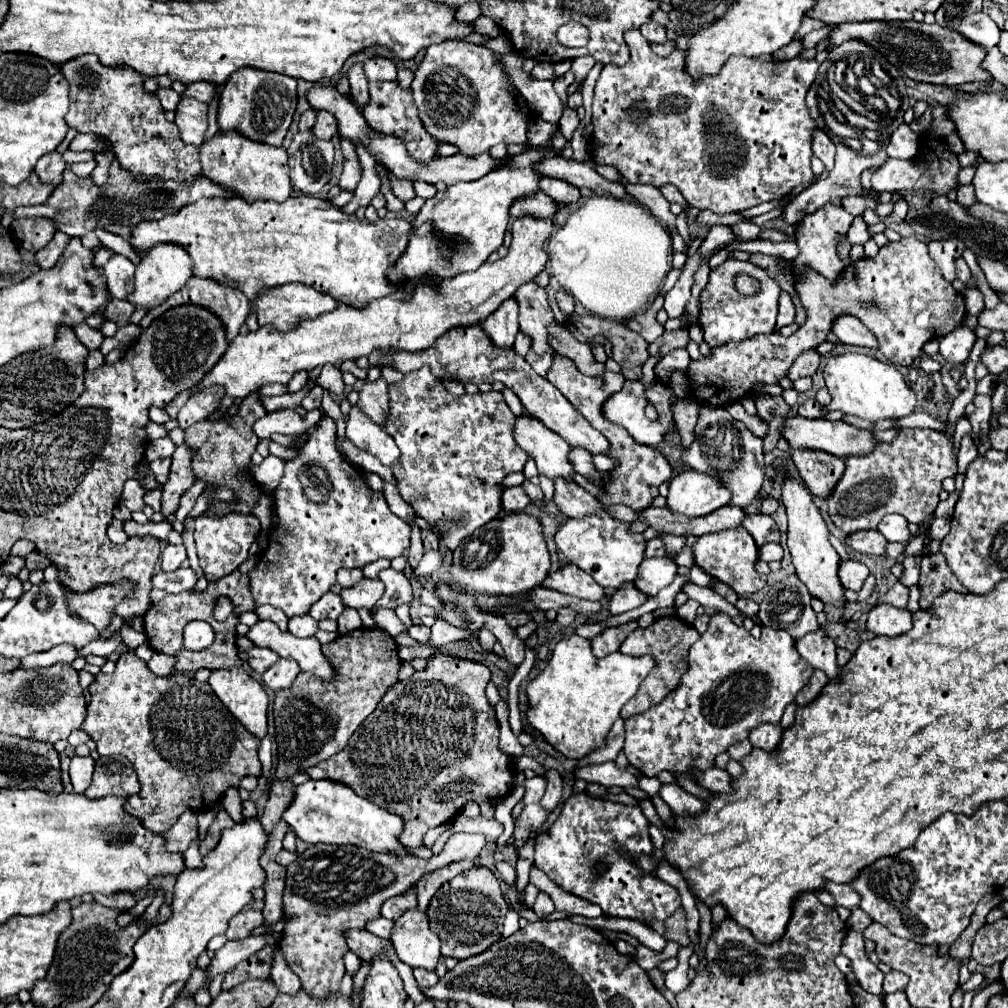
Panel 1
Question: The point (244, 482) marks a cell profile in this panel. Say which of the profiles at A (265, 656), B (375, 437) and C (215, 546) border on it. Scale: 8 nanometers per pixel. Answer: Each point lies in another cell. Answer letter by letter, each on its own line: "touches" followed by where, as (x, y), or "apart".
A: apart
B: apart
C: touches (227, 514)

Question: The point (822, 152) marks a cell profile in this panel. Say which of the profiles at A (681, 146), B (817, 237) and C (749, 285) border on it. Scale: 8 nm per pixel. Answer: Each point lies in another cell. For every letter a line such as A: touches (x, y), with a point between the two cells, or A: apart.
A: touches (811, 140)
B: apart
C: apart

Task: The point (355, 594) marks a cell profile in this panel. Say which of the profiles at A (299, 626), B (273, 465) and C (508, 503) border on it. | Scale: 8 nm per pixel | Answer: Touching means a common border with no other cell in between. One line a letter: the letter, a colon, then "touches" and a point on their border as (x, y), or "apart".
A: apart
B: apart
C: apart

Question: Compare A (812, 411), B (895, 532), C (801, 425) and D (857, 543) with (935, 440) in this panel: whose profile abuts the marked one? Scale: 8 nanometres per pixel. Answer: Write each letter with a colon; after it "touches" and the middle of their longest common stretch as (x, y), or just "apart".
A: apart
B: touches (892, 513)
C: touches (863, 455)
D: touches (861, 530)

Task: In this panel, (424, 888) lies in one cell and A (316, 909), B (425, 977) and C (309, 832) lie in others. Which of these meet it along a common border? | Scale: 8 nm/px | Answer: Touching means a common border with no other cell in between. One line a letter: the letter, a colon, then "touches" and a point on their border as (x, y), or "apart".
A: touches (442, 867)
B: apart
C: apart

